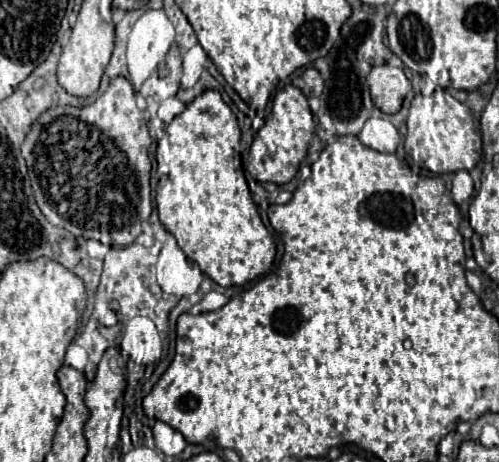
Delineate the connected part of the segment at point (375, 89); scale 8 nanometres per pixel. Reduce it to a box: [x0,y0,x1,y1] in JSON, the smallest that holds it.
[367,65,411,113]

